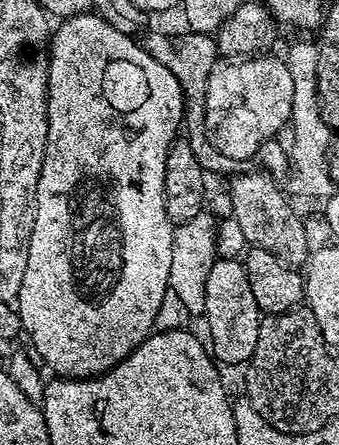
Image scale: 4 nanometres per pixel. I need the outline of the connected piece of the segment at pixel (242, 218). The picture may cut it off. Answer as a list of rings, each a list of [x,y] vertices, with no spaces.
[[[257,169],[250,170],[248,173],[234,174],[227,184],[233,206],[231,217],[243,229],[246,244],[267,249],[269,253],[275,253],[275,257],[279,257],[290,267],[300,268],[309,258],[310,252],[305,232],[306,220],[297,216],[296,209],[285,200],[287,195],[282,184],[277,182],[273,175],[262,173]]]

